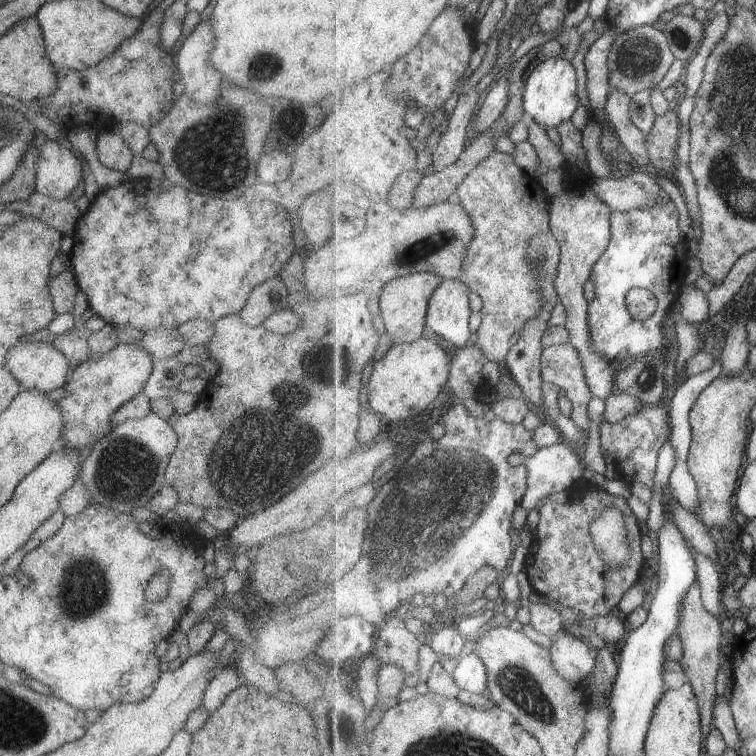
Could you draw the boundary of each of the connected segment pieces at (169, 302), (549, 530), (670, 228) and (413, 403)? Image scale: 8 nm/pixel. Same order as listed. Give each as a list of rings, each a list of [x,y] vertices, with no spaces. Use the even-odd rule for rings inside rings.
[[[135,177],[119,184],[119,186],[99,190],[85,212],[80,214],[79,221],[75,224],[75,234],[73,234],[72,240],[72,249],[67,254],[70,270],[73,271],[77,288],[85,295],[87,306],[91,312],[98,315],[108,325],[134,328],[141,332],[155,330],[158,327],[177,329],[179,324],[183,324],[191,318],[213,323],[219,318],[239,313],[249,298],[251,288],[259,286],[261,282],[267,282],[267,278],[279,277],[281,266],[297,250],[293,240],[291,240],[291,224],[289,224],[287,212],[281,206],[275,206],[275,204],[263,202],[263,200],[245,202],[243,198],[237,198],[237,200],[205,198],[199,194],[191,194],[189,190],[183,190],[177,184],[171,184],[168,179],[153,180],[150,177]]]
[[[581,479],[570,489],[567,502],[547,501],[539,512],[541,521],[536,529],[536,540],[528,550],[523,567],[535,593],[539,597],[547,596],[564,607],[569,607],[585,619],[596,616],[609,617],[613,610],[616,611],[631,586],[641,580],[642,568],[647,562],[641,550],[643,534],[639,521],[635,518],[627,498],[614,496],[605,490],[597,490]],[[611,506],[619,508],[625,514],[627,522],[631,560],[629,564],[625,564],[625,574],[617,572],[601,560],[601,552],[597,552],[597,546],[593,546],[593,536],[591,530],[588,530],[591,522],[597,520],[601,512]]]
[[[661,196],[649,208],[614,211],[611,214],[611,241],[591,272],[595,284],[595,300],[590,303],[589,328],[591,348],[609,362],[620,365],[626,358],[665,349],[663,334],[667,313],[677,303],[685,285],[689,258],[694,251],[681,226],[679,212],[670,198]],[[639,288],[650,291],[658,301],[656,312],[647,320],[635,320],[627,310],[627,292]]]
[[[421,338],[413,344],[392,346],[370,370],[366,380],[366,405],[389,421],[413,420],[444,392],[450,381],[450,362],[447,352],[431,338]]]

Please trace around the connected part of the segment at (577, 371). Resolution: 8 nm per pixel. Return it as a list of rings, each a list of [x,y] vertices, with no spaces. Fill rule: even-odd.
[[[571,344],[552,345],[541,354],[541,378],[565,391],[572,403],[572,420],[581,430],[589,430],[589,404],[593,400],[591,388],[579,352]]]

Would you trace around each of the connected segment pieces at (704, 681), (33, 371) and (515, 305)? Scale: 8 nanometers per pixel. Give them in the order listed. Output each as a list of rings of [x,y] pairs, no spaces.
[[[699,580],[695,582],[695,586],[691,586],[691,590],[685,594],[683,598],[683,613],[682,627],[680,628],[679,637],[682,639],[685,656],[681,660],[680,665],[683,669],[683,674],[686,676],[688,682],[694,687],[695,694],[699,700],[699,707],[701,708],[701,715],[703,716],[703,739],[711,734],[711,729],[714,728],[714,710],[717,699],[717,674],[719,668],[722,668],[724,657],[722,652],[724,650],[723,630],[721,630],[720,616],[713,615],[710,611],[706,610],[702,600],[702,590]]]
[[[41,341],[17,343],[9,348],[4,357],[4,367],[22,389],[43,393],[63,387],[71,368],[55,345]]]
[[[498,151],[485,158],[475,171],[463,180],[461,186],[457,188],[455,198],[470,214],[475,228],[475,237],[463,258],[462,274],[459,279],[465,282],[472,292],[479,294],[484,302],[483,309],[480,311],[482,323],[477,331],[476,342],[481,346],[483,354],[486,354],[486,359],[501,362],[506,360],[511,351],[511,336],[521,334],[527,320],[535,318],[545,304],[533,268],[527,264],[525,258],[532,236],[543,230],[550,230],[551,201],[537,177],[523,171],[514,156]]]

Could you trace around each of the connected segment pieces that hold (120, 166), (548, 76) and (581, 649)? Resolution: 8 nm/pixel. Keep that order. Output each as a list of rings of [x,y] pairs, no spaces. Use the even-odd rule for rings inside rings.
[[[116,131],[105,132],[97,136],[95,156],[104,168],[110,169],[112,172],[125,173],[131,166],[133,154]]]
[[[551,56],[543,60],[526,84],[524,94],[525,111],[529,120],[539,122],[545,127],[559,127],[565,120],[570,120],[579,106],[577,96],[577,72],[571,64],[571,60],[561,56]]]
[[[562,632],[550,646],[553,664],[571,682],[582,683],[596,668],[596,654],[583,637]]]

